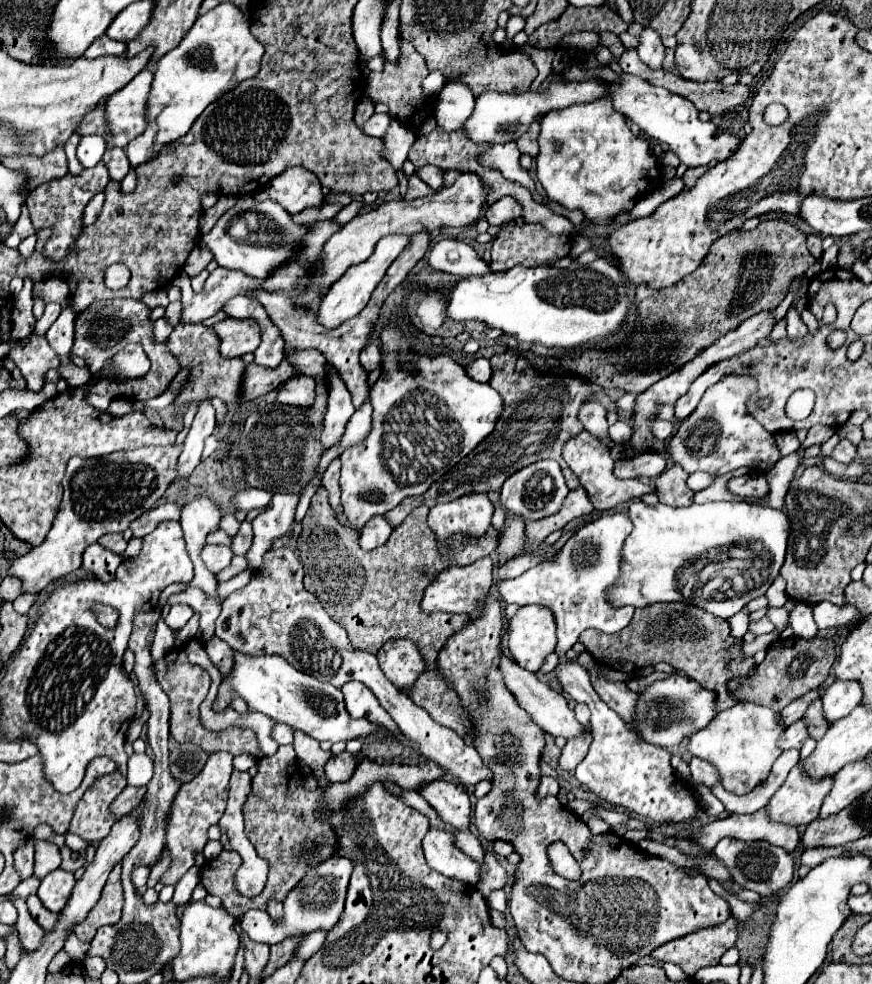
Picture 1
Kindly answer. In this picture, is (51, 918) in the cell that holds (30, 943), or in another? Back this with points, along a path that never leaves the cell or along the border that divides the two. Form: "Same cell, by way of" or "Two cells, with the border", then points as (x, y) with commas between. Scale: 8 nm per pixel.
Two cells, with the border (26, 900), (31, 917), (46, 932)

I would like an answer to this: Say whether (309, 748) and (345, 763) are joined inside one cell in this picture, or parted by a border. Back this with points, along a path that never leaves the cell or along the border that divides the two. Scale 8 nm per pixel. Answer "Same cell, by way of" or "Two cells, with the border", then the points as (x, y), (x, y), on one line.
Two cells, with the border (332, 784), (329, 780), (326, 780), (326, 777), (323, 774), (324, 766), (330, 761), (330, 758), (333, 758), (334, 756)

